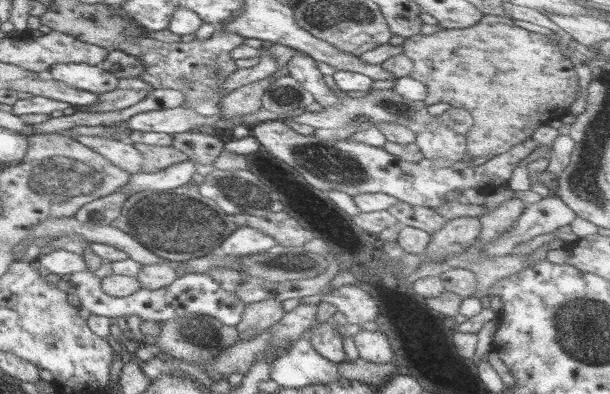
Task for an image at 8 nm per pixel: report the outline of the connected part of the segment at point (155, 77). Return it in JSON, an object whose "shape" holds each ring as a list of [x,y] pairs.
{"shape":[[[215,30],[214,34],[205,40],[198,42],[158,42],[140,37],[135,43],[124,41],[120,45],[120,51],[133,56],[144,65],[144,70],[139,78],[150,84],[153,89],[168,88],[183,92],[183,104],[181,107],[192,108],[198,116],[217,116],[219,99],[225,94],[217,87],[225,81],[229,73],[237,70],[235,60],[231,58],[232,51],[241,46],[243,38],[231,31]]]}

